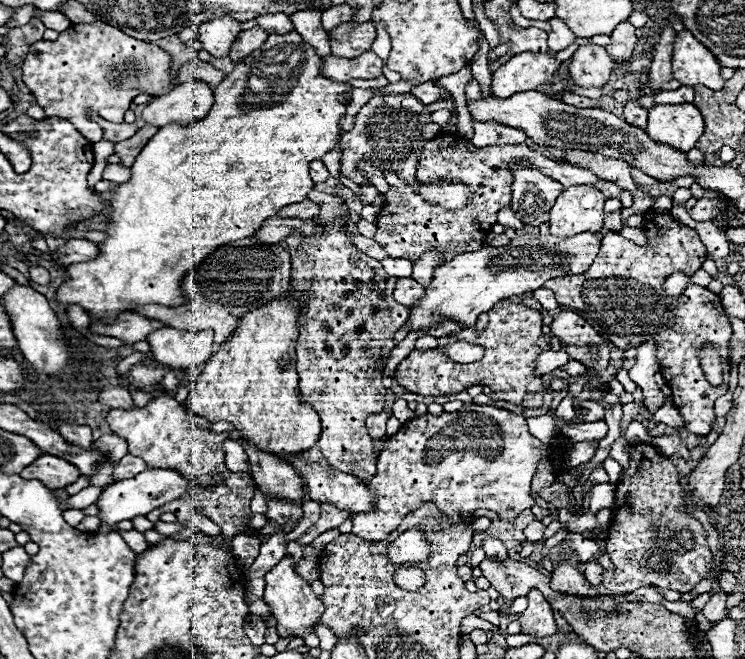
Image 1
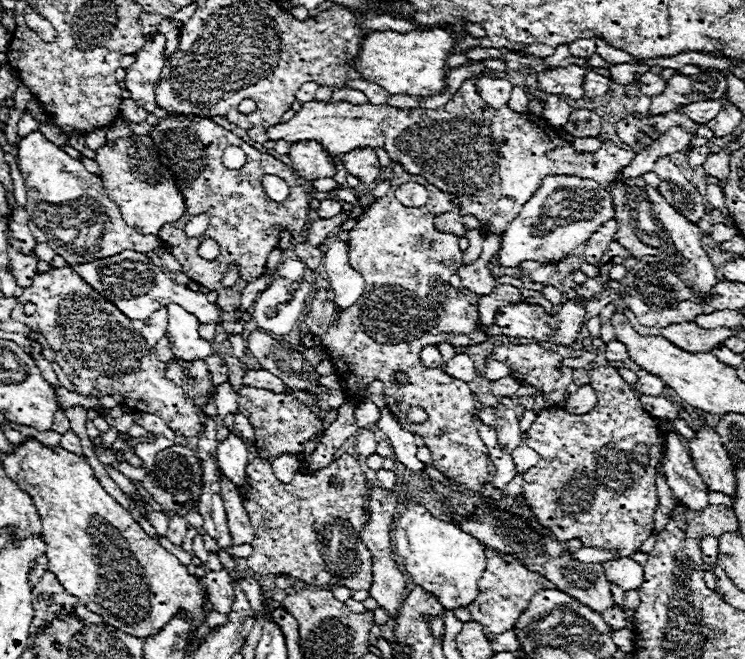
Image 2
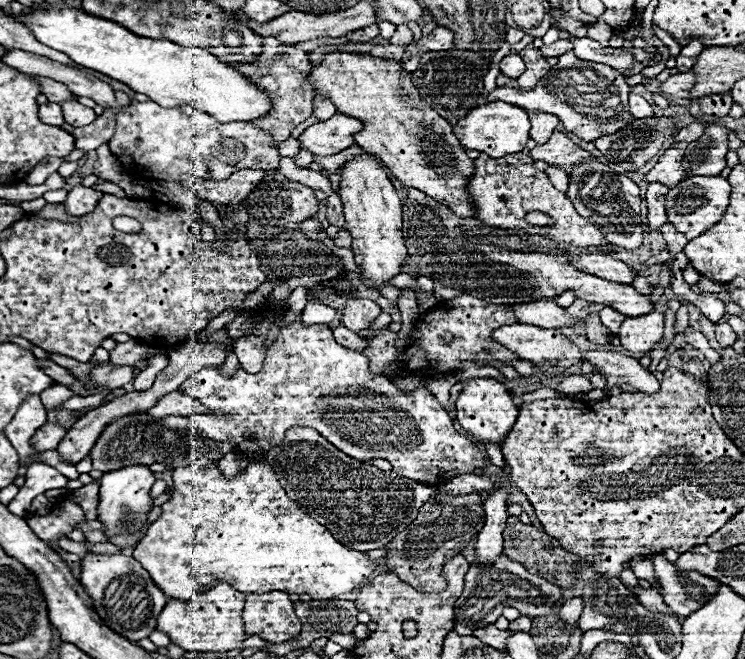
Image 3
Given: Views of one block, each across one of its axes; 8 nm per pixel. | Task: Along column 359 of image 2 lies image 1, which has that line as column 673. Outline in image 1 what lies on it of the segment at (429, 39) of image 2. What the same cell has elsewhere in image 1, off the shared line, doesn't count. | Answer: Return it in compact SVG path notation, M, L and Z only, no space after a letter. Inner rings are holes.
M682 30L676 36L674 42L674 54L672 54L672 70L674 78L680 80L684 86L696 86L702 84L710 90L722 90L724 78L722 78L722 66L698 42L690 30Z

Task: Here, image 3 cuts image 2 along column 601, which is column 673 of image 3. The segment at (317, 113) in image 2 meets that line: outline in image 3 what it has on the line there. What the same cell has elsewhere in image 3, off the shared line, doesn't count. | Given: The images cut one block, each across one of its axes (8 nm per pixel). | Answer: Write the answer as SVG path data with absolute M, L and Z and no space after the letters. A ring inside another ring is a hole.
M668 148L664 152L664 156L660 156L658 164L644 174L646 182L660 182L666 186L672 186L674 182L680 182L686 176L686 170L682 166L682 158L684 158L684 150L682 148Z

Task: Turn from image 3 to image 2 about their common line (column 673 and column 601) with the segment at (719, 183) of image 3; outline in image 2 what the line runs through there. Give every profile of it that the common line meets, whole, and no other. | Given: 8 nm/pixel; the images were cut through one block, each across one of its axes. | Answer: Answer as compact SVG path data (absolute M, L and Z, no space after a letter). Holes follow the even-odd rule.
M546 176L522 212L508 224L498 262L504 268L516 268L524 260L550 260L572 254L606 220L614 218L612 196L594 180L578 176Z

